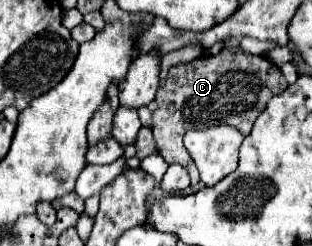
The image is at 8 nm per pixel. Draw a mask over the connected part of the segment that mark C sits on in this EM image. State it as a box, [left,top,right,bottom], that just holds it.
[151,48,287,186]

